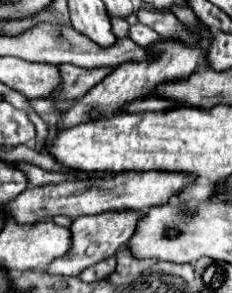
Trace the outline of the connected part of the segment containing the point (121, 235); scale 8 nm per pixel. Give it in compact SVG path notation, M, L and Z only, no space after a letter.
M103 212L95 216L79 216L71 224L71 250L65 254L67 260L53 260L51 266L45 268L47 274L53 276L79 276L85 268L113 256L135 232L139 216L143 212Z

